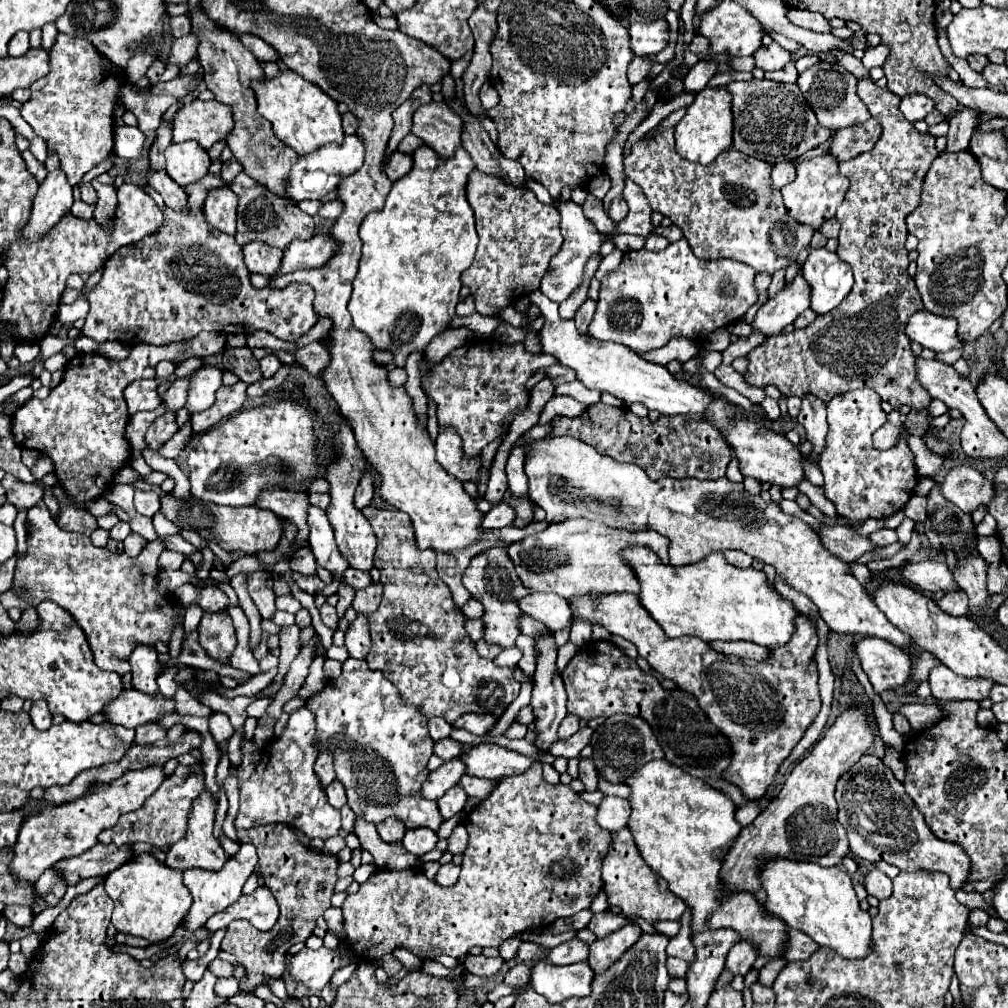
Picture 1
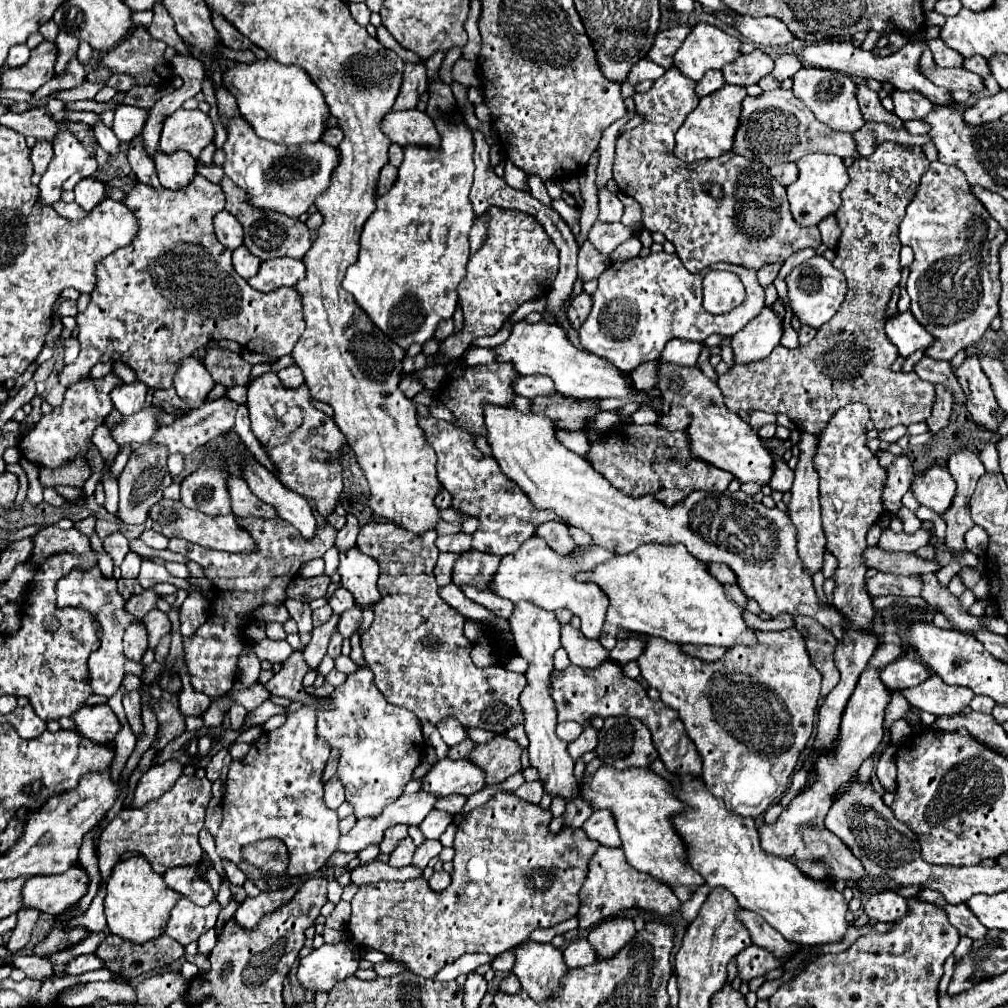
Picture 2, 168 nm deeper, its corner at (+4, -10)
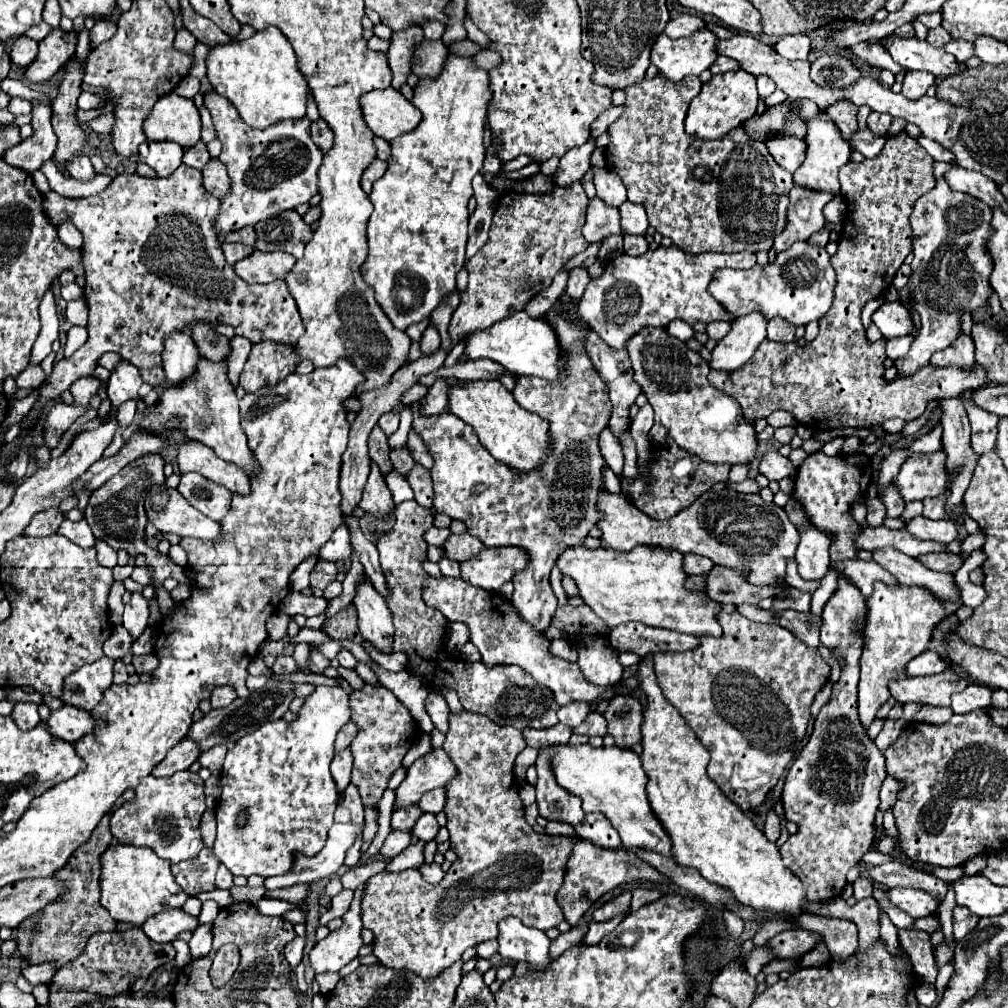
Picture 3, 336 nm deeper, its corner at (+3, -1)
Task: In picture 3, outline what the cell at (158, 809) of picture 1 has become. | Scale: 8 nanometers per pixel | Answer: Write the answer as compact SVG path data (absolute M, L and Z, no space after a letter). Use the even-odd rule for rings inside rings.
M182 770L168 778L146 776L136 788L136 798L124 802L120 808L114 810L110 828L112 836L120 843L148 846L154 850L158 846L160 858L178 864L182 860L196 858L198 852L204 848L202 836L198 832L204 810L204 780L196 772Z

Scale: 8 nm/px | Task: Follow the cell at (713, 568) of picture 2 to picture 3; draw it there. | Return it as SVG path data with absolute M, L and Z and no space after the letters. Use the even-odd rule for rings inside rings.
M696 554L684 556L684 570L688 574L708 574L712 568L714 568L714 562L708 560L706 556L696 556Z

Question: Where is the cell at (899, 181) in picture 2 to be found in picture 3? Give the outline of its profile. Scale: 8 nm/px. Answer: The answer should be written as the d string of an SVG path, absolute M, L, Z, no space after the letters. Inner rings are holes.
M902 130L886 138L886 144L876 158L866 158L858 164L848 162L840 168L840 186L842 196L846 196L848 212L844 218L844 228L840 232L838 252L832 256L832 268L836 270L836 298L832 308L824 314L824 318L820 318L820 334L812 342L806 342L800 352L784 352L784 344L764 340L752 360L748 360L748 364L744 364L742 368L730 372L712 370L708 374L708 382L714 388L732 396L742 406L744 418L748 422L766 418L774 410L788 410L800 424L808 428L864 428L884 424L890 418L902 418L910 422L926 410L926 404L930 400L954 398L960 396L964 390L976 390L988 382L984 370L978 366L974 372L964 372L960 368L936 368L930 364L920 368L912 376L896 376L888 382L884 378L886 338L868 342L866 330L860 322L862 308L870 300L882 298L888 292L888 288L892 286L892 278L912 250L912 230L908 228L908 216L912 212L914 200L918 200L934 186L932 162L932 156L928 156L928 152L924 152L924 148L916 140L912 140L908 132Z

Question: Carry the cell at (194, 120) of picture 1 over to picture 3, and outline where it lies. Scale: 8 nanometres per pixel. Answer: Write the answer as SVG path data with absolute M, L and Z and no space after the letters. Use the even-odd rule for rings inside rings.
M168 92L168 96L162 96L144 122L148 140L170 140L178 142L184 148L190 148L200 140L200 130L202 124L196 104L178 96L176 92Z

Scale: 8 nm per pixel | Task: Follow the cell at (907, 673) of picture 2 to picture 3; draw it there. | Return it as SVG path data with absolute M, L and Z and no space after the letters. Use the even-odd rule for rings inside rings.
M926 650L908 662L906 676L930 676L930 674L942 672L944 668L946 668L946 662L936 652Z

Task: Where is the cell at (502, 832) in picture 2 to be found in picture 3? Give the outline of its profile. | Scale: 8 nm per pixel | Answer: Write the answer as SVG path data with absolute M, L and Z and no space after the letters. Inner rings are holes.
M450 714L450 730L446 734L444 750L458 768L456 780L446 786L450 848L458 854L444 880L436 886L427 883L418 870L380 872L372 876L362 896L362 924L374 934L374 956L380 964L400 970L412 970L422 978L438 976L444 968L460 960L466 948L486 940L498 938L498 922L502 918L520 918L526 926L548 930L564 920L562 906L558 904L558 890L566 876L566 864L572 854L576 838L570 836L540 836L524 818L524 802L518 796L514 780L514 762L524 750L522 732L512 726L498 726L480 714Z

